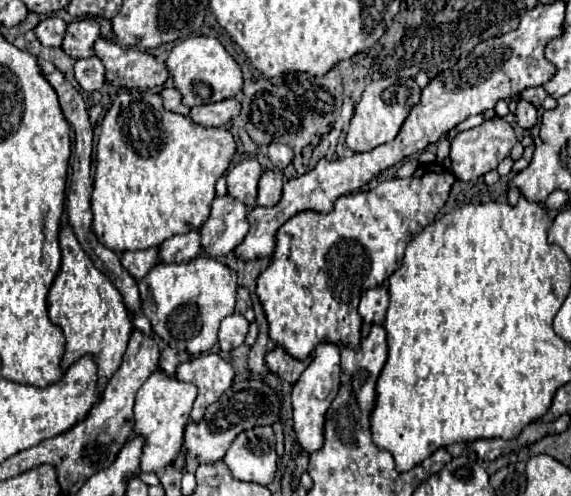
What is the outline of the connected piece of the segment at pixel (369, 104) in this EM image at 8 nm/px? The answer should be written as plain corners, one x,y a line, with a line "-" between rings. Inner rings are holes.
382,78
372,82
364,94
362,100
358,102
354,116
350,120
350,128
346,134
346,146
354,152
368,152
374,150
376,146
382,146
390,140
396,138
402,122
406,120
410,108
414,104
418,104
420,100
420,88
418,84
408,78
408,80
400,80
400,78

